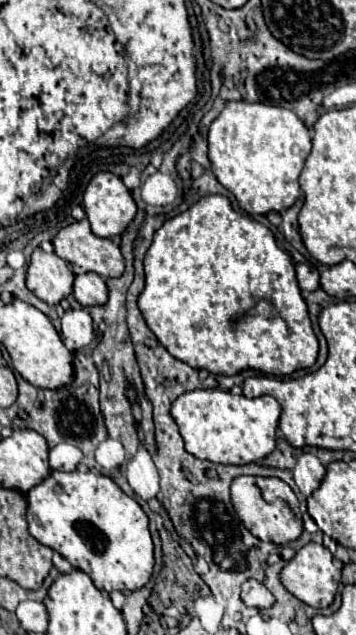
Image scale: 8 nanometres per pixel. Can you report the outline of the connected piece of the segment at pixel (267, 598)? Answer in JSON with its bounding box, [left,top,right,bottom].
[241,580,275,608]

